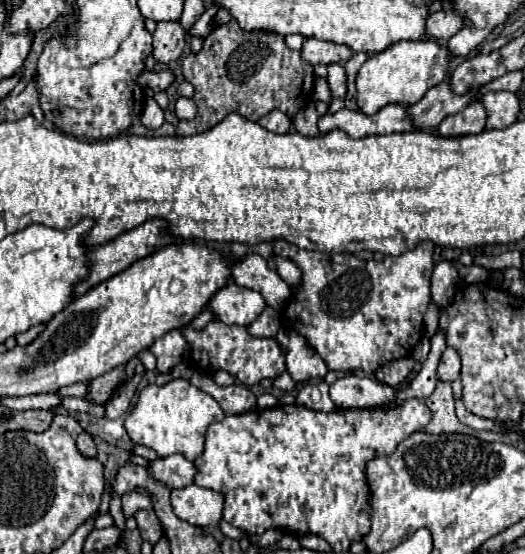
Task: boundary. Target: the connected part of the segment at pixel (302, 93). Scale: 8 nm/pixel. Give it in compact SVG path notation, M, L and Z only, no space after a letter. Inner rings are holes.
M235 20L211 30L203 48L197 54L185 56L183 76L195 88L193 102L197 104L197 116L193 120L179 120L179 136L205 132L231 112L251 122L257 122L271 110L279 110L293 118L299 110L311 104L315 86L313 66L303 62L299 52L289 50L283 36L269 32L245 32Z

